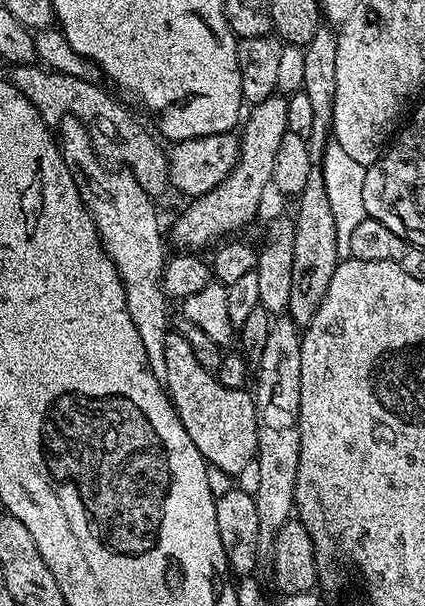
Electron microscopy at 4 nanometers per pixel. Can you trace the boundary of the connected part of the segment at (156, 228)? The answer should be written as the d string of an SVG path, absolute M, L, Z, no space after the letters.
M69 115L61 120L59 130L61 155L73 173L77 192L93 219L97 237L123 281L127 313L131 313L131 321L135 321L135 329L139 333L139 341L143 341L143 353L147 353L151 373L164 381L167 377L167 364L163 358L163 341L167 341L171 334L170 304L161 287L167 258L167 239L166 236L165 239L161 236L161 223L153 208L154 200L146 194L143 185L135 181L132 171L114 169L102 162L93 150L93 139L89 135L88 126L80 119Z

